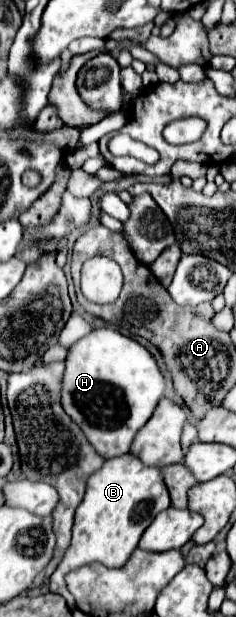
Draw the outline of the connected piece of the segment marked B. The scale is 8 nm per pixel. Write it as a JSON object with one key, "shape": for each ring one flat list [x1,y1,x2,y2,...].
{"shape":[[126,453,126,455,120,455,120,457,112,457,112,459,106,459,104,467,98,469,90,479,88,479,88,485,86,485,86,495,82,499,82,503,78,505,76,509,76,519,74,519,74,527,72,527,72,543,62,559,62,563,58,565,58,569,52,573,50,577,50,585,48,589,52,593,58,593,58,595,66,595,66,601,70,599,68,591,64,591,64,575,72,569,78,569,82,565,88,565,88,563,102,563,106,567,122,567,128,557,132,555,132,551,136,549,142,533,146,531,146,527,154,521,154,517,168,509,170,507,170,495,168,495,168,489,164,485,164,479,162,479,162,471,160,467,148,467,144,465,136,455,132,453]]}

